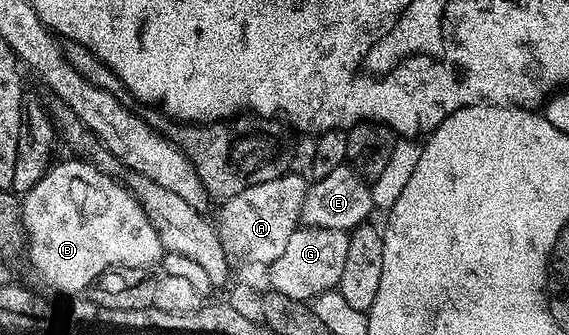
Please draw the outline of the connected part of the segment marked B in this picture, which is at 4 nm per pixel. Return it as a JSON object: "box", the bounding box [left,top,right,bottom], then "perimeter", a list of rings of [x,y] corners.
{"box":[20,156,163,296],"perimeter":[[[70,156],[66,162],[54,161],[50,165],[49,171],[35,183],[30,190],[24,191],[23,197],[20,199],[21,220],[25,229],[25,237],[27,239],[27,255],[29,254],[29,262],[33,265],[33,270],[50,286],[53,290],[58,290],[66,296],[80,295],[82,292],[88,291],[89,285],[103,272],[112,270],[114,266],[147,266],[156,267],[163,257],[163,249],[160,244],[159,236],[156,234],[155,228],[148,219],[147,212],[140,206],[139,200],[135,194],[129,190],[124,181],[116,182],[112,173],[105,173],[99,167],[93,165],[89,160],[81,156]]]}

